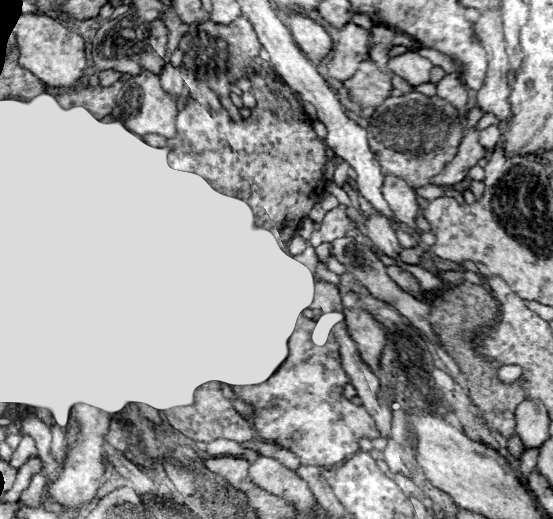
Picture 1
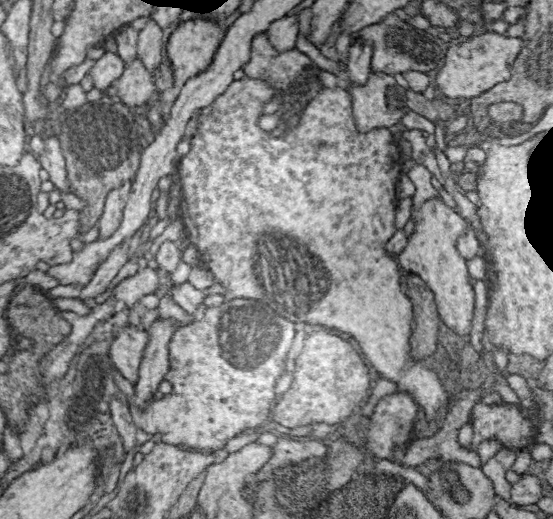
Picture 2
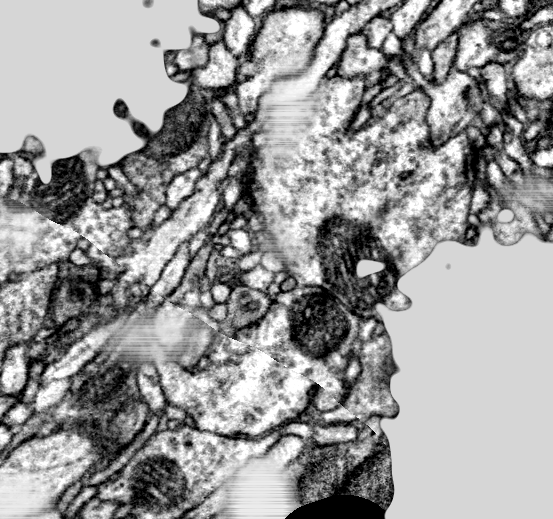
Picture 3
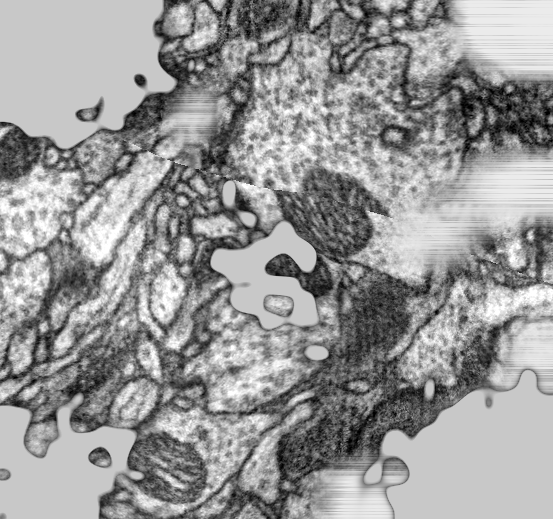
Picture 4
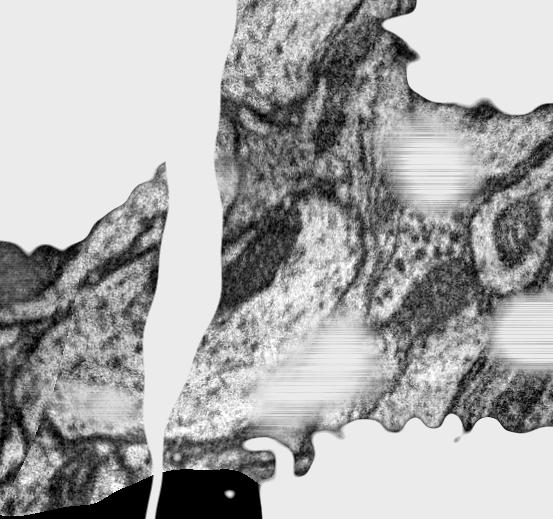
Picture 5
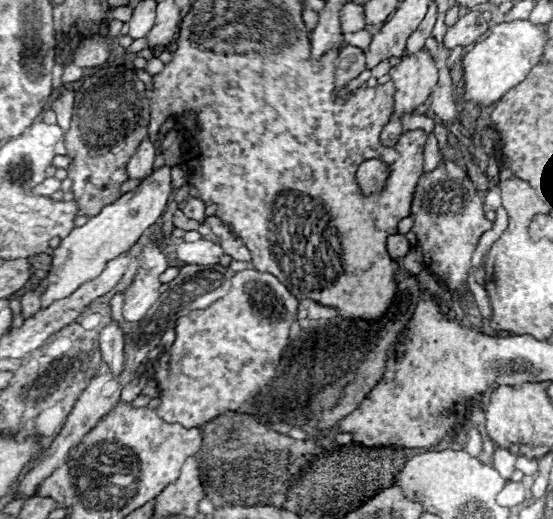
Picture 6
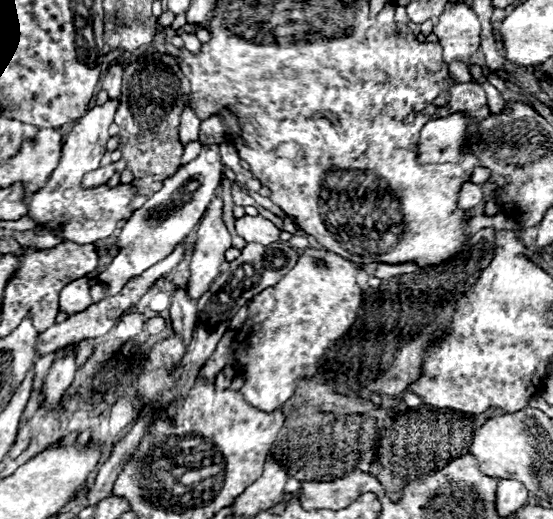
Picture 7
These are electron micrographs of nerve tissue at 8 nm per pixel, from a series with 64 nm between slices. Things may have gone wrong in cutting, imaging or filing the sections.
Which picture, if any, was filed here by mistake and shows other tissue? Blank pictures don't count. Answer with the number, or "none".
5

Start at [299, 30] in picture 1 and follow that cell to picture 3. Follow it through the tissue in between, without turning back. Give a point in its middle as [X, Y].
[286, 42]

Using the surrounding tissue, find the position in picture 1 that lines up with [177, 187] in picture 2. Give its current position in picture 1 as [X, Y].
[328, 165]

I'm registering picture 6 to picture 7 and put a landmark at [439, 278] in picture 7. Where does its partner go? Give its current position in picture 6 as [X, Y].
[366, 324]

